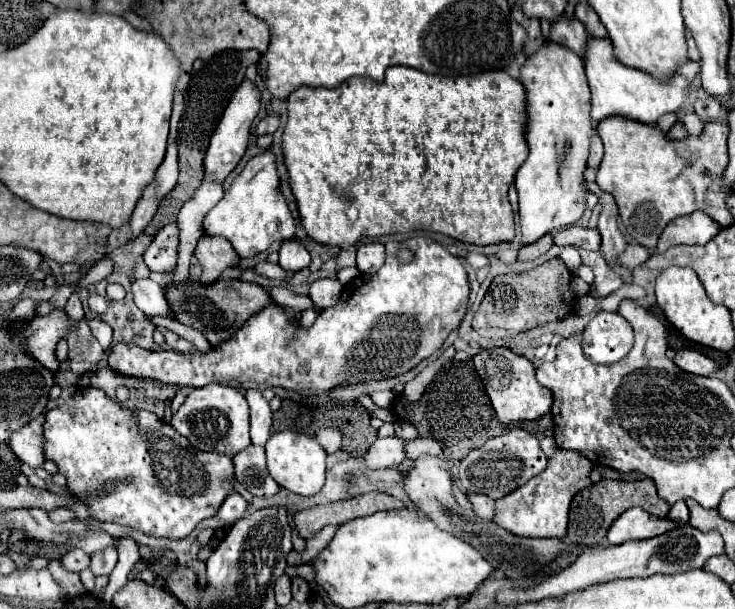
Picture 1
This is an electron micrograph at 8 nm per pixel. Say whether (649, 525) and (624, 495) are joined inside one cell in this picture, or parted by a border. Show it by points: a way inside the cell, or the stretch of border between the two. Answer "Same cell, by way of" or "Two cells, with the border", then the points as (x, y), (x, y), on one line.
Two cells, with the border (612, 524), (619, 515), (622, 515), (627, 509), (631, 509), (631, 507), (641, 507), (647, 513), (652, 513), (657, 517), (667, 517)

